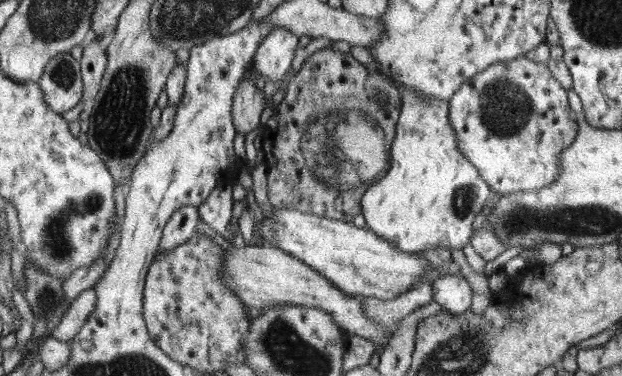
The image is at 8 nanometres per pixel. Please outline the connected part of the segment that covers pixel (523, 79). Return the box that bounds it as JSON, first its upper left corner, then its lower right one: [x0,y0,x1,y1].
[448,56,578,195]

